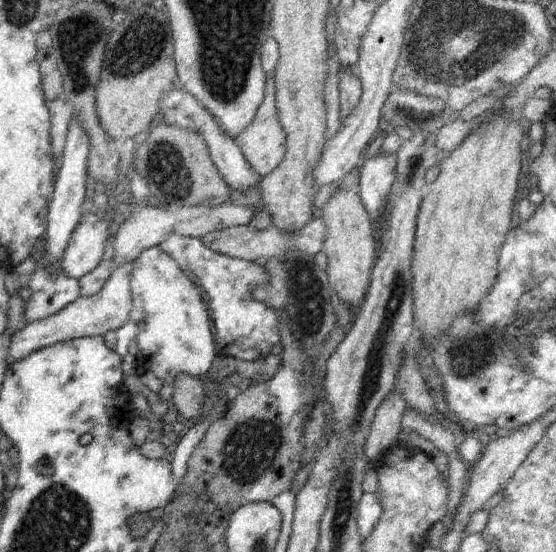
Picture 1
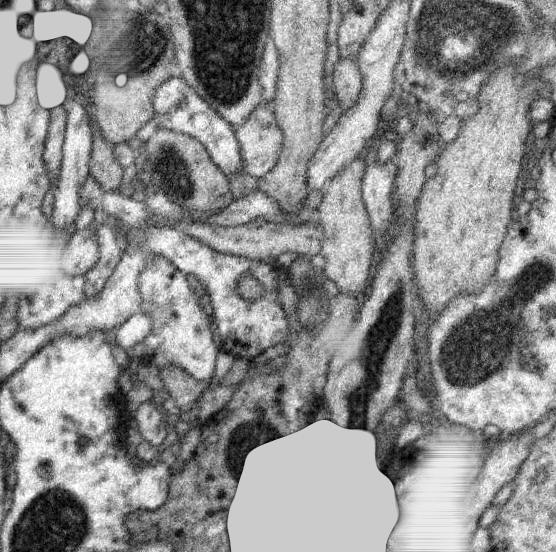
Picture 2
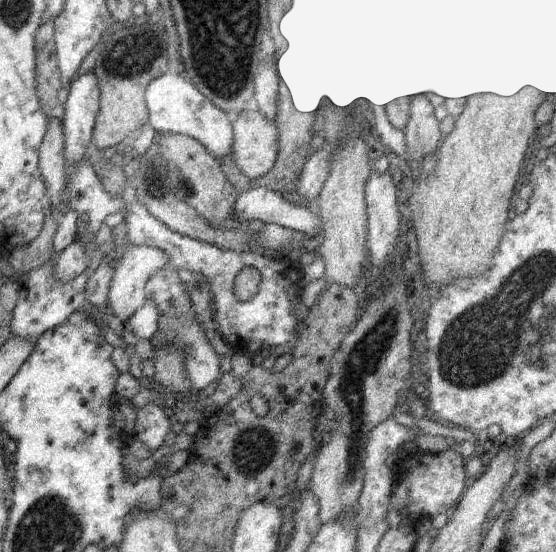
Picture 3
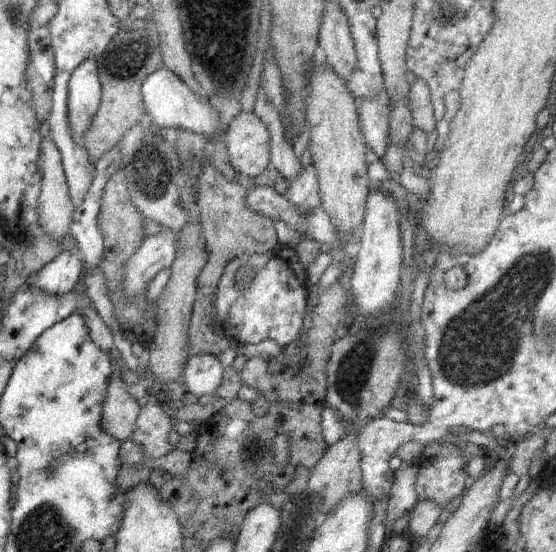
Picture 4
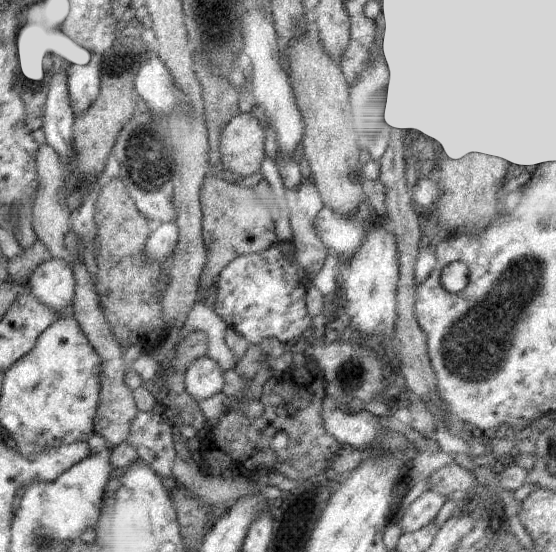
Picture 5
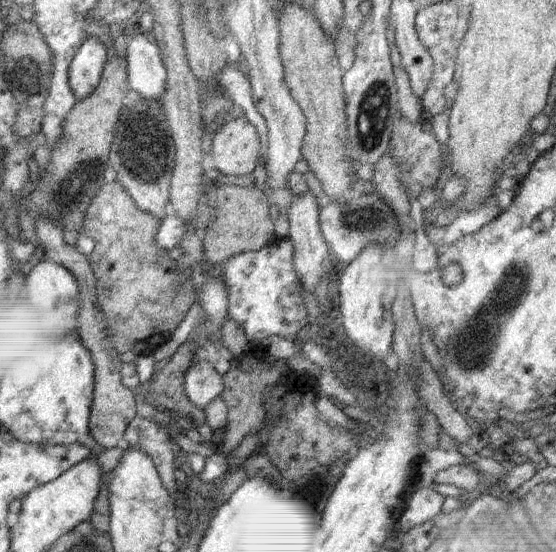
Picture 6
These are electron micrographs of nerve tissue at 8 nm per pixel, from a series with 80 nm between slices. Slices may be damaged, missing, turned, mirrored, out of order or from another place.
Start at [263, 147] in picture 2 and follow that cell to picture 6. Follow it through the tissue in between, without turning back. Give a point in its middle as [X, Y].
[235, 151]

